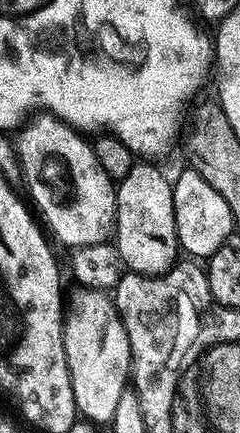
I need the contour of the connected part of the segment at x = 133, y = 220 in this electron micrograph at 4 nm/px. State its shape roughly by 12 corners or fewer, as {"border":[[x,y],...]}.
{"border":[[136,163],[117,182],[114,243],[137,276],[178,259],[173,184]]}

